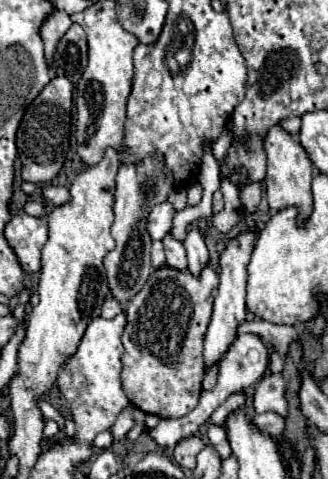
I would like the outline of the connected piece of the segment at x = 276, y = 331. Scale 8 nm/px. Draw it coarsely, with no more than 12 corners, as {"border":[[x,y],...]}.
{"border":[[255,317],[237,325],[237,333],[271,339],[279,355],[287,355],[299,339],[297,327],[273,325]]}

